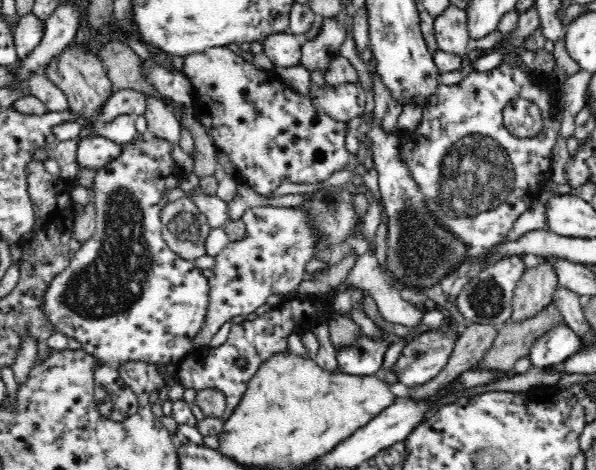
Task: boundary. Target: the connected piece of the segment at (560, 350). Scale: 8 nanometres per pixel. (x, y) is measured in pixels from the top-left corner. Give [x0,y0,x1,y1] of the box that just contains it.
[527,320,580,367]

